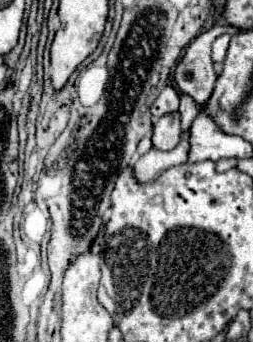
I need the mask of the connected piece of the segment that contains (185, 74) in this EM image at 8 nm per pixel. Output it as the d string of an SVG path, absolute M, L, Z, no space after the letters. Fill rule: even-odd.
M213 26L211 30L199 34L185 50L181 62L173 72L175 88L181 94L189 94L197 104L205 104L215 88L217 74L213 70L211 60L211 44L221 34L235 34L235 28L229 26Z

